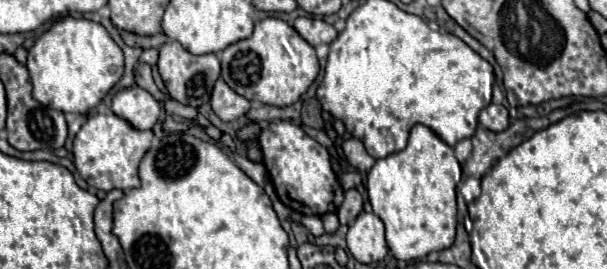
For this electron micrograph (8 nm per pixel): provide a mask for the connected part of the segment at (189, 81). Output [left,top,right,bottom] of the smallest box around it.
[158,41,220,105]

